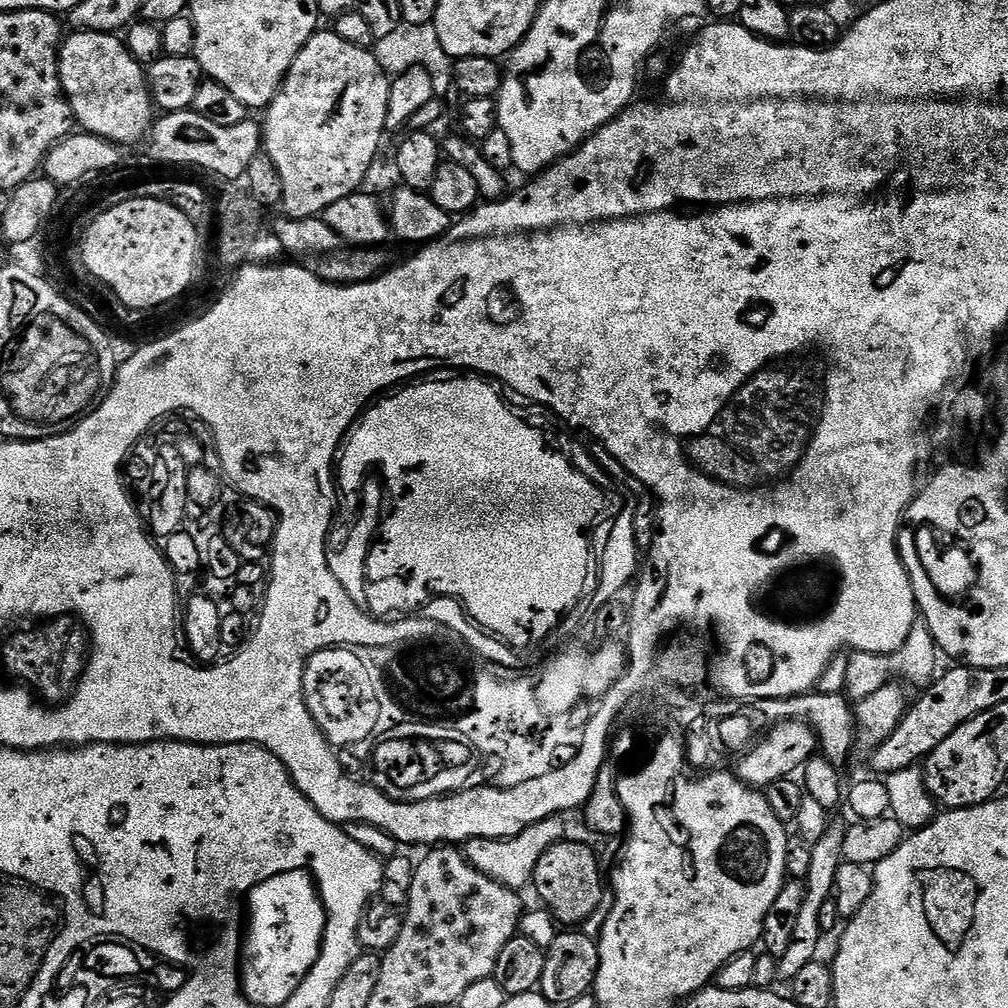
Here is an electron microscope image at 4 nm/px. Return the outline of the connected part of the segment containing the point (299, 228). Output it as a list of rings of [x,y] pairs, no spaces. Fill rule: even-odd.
[[[311,216],[305,220],[280,218],[274,226],[274,233],[281,242],[282,253],[291,263],[310,270],[318,278],[331,284],[361,284],[379,276],[389,267],[390,259],[383,247],[358,248],[338,238],[322,218]]]

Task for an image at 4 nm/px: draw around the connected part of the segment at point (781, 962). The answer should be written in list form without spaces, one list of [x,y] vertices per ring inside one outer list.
[[[833,823],[822,835],[817,844],[811,845],[812,857],[810,858],[810,870],[804,889],[804,901],[802,911],[798,914],[798,922],[794,929],[794,935],[790,937],[790,950],[778,958],[778,976],[781,981],[791,982],[794,974],[800,973],[812,960],[817,959],[820,948],[820,915],[822,906],[826,906],[833,899],[836,890],[836,875],[840,865],[845,863],[844,858],[844,833],[845,825]]]

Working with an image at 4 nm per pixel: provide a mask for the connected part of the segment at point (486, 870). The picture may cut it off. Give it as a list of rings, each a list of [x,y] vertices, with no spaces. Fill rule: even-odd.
[[[563,815],[542,818],[542,822],[534,822],[517,836],[511,836],[505,840],[498,838],[467,840],[462,845],[462,851],[474,870],[486,874],[486,878],[494,878],[494,882],[507,888],[524,890],[524,887],[532,884],[532,875],[538,866],[538,861],[542,859],[542,854],[546,854],[546,850],[550,850],[550,846],[559,844],[561,840],[565,839],[564,820]]]

